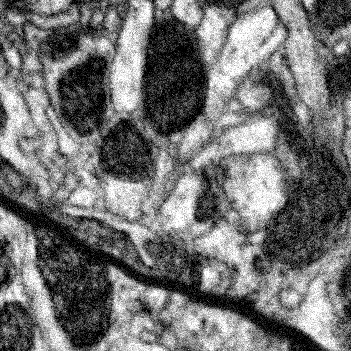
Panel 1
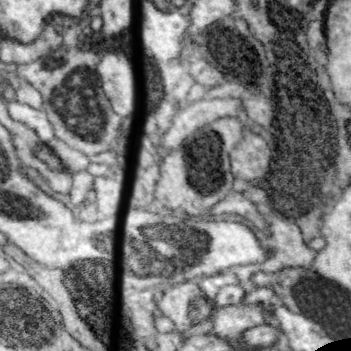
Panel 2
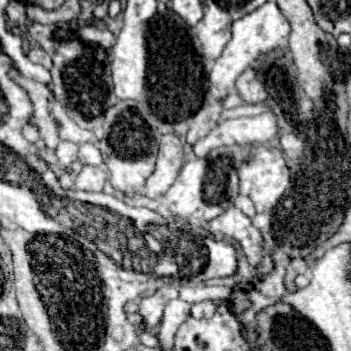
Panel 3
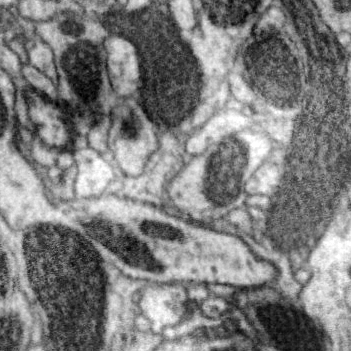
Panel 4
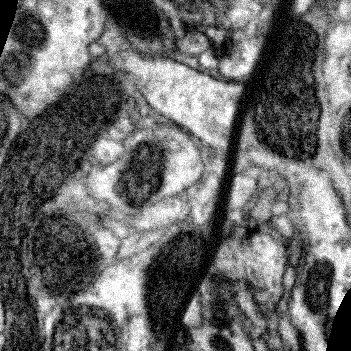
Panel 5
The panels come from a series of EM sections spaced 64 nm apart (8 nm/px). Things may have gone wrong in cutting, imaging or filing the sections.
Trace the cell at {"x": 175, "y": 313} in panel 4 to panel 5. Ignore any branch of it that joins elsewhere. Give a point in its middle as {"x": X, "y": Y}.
{"x": 244, "y": 55}

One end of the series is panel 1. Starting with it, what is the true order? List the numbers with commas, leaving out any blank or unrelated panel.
1, 3, 2, 4, 5

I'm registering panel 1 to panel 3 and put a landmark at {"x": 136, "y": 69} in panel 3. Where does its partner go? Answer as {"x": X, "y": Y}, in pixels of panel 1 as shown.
{"x": 133, "y": 77}

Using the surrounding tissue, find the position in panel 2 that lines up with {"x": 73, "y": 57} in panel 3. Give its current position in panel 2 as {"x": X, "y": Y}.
{"x": 62, "y": 87}

